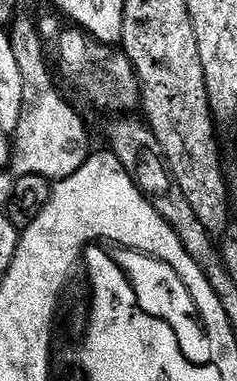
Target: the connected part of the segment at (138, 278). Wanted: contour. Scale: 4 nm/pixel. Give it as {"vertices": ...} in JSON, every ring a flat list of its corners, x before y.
{"vertices":[[106,241,106,253,108,253,108,259,120,261,126,267,126,271,130,273,130,277,138,289,138,295,140,295,144,307,156,315,166,317,174,325,184,351,196,361,209,361,206,352,208,340,204,334,204,327,196,315,194,299,190,299,190,291,186,291,182,279,178,279,174,270,166,262,159,261,157,257,148,257,147,254,140,253,137,249,128,249,126,246,117,248,112,241]]}

